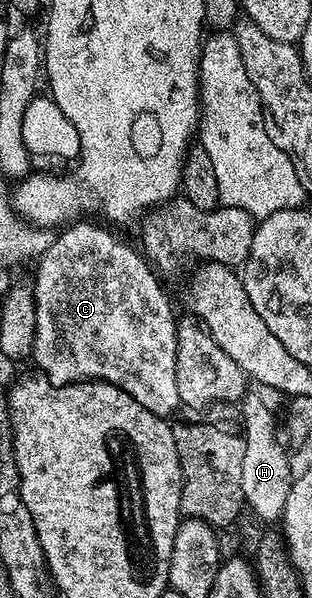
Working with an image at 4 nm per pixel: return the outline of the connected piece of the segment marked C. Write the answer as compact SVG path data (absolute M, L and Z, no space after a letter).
M72 222L63 230L57 231L54 242L45 253L35 261L36 281L30 284L34 301L34 327L32 329L32 350L30 360L33 360L42 373L43 379L49 384L57 386L62 384L75 384L81 380L104 380L107 384L118 386L126 390L136 402L146 406L156 416L171 417L175 408L181 407L178 398L178 374L176 373L176 322L177 313L172 313L172 304L164 293L161 277L157 275L151 264L139 251L136 252L124 240L119 240L112 232L99 228L96 224L84 224L85 222Z

